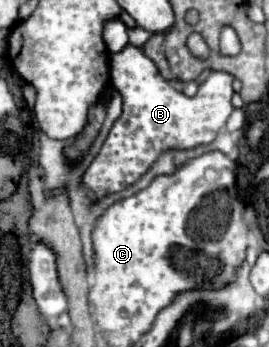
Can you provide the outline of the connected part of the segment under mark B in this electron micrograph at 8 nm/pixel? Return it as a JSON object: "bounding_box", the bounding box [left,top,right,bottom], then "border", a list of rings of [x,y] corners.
{"bounding_box":[84,44,234,196],"border":[[[132,44],[110,54],[110,82],[122,94],[124,110],[84,174],[84,188],[92,190],[96,196],[114,194],[134,184],[164,150],[184,150],[198,144],[210,144],[234,110],[230,102],[234,94],[234,76],[230,72],[212,70],[198,86],[196,96],[188,98],[162,78],[156,64],[142,48]]]}

